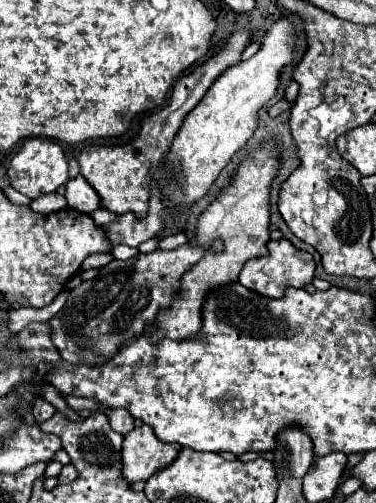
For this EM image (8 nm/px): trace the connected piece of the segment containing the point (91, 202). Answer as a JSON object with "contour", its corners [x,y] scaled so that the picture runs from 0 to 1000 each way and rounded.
{"contour":[[[205,348],[199,356],[184,356],[173,376],[178,376],[173,396],[178,396],[189,416],[210,416],[215,423],[242,423],[242,419],[269,412],[253,376],[231,364],[231,356],[221,348]]]}

